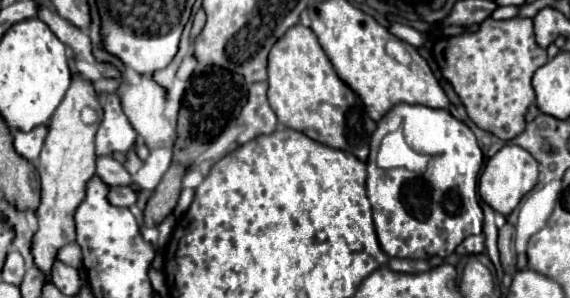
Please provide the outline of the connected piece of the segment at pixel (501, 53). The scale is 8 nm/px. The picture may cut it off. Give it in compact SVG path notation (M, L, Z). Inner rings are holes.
M486 18L476 32L464 32L460 36L448 36L438 40L438 44L444 44L442 52L434 52L434 60L442 72L442 76L452 84L456 94L460 96L462 106L466 108L468 118L482 130L492 132L500 140L512 140L526 128L526 110L534 102L536 94L532 88L532 76L534 72L548 62L546 50L536 44L534 38L534 26L532 18L510 18L510 20L494 20Z

